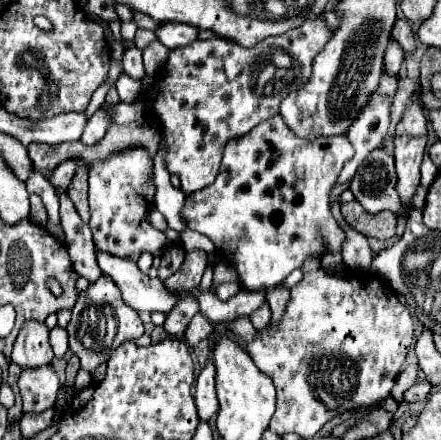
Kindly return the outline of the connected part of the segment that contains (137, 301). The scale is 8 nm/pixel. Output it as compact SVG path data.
M97 251L97 261L101 271L109 275L123 291L125 303L135 311L169 313L179 303L179 299L187 295L187 293L169 291L159 277L151 279L147 273L143 273L137 267L133 259L121 259Z

